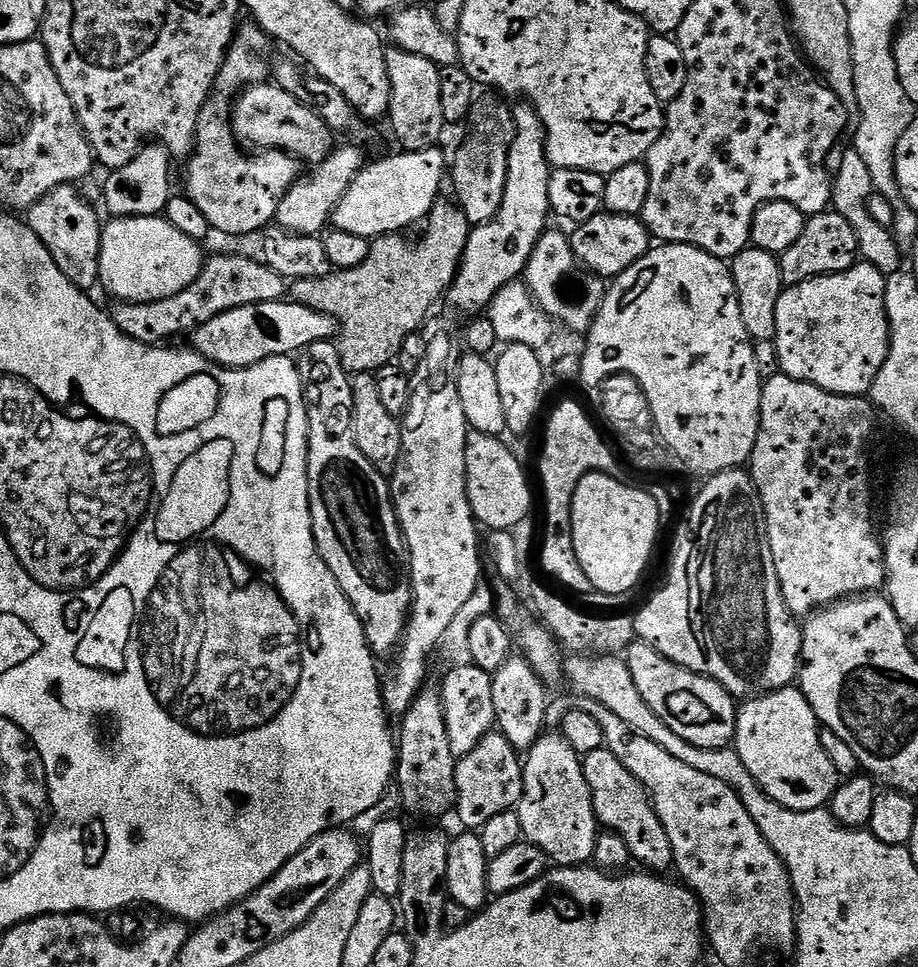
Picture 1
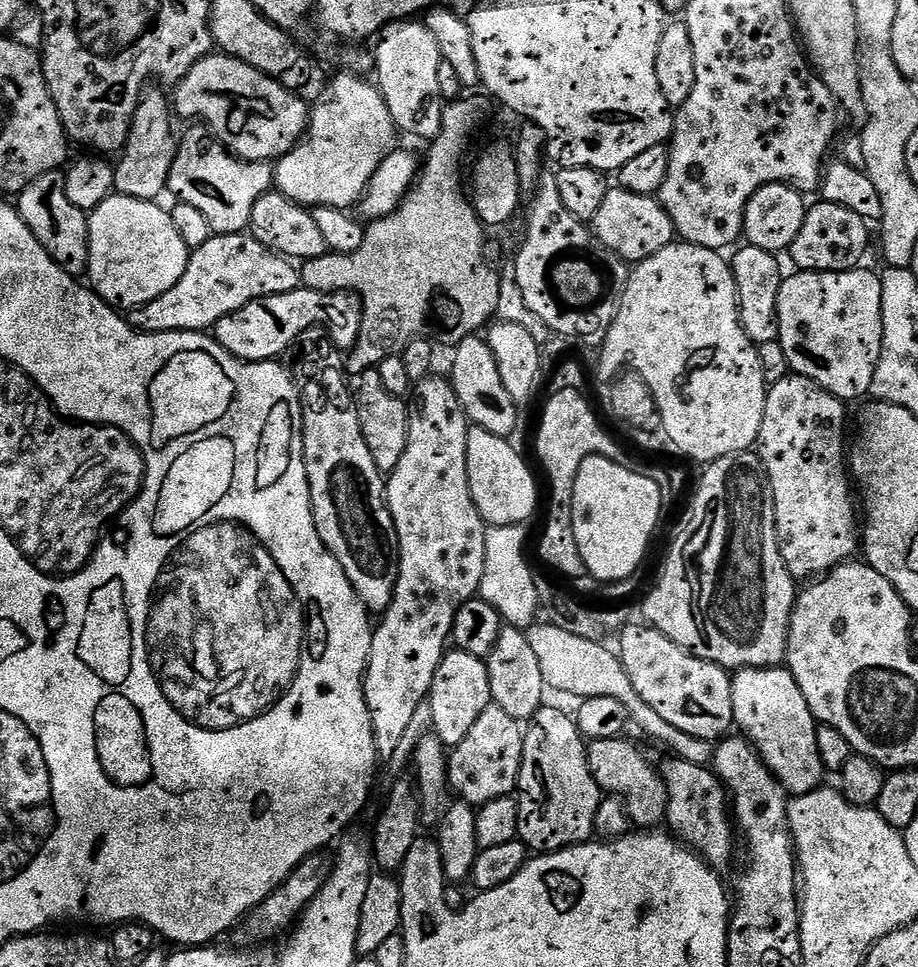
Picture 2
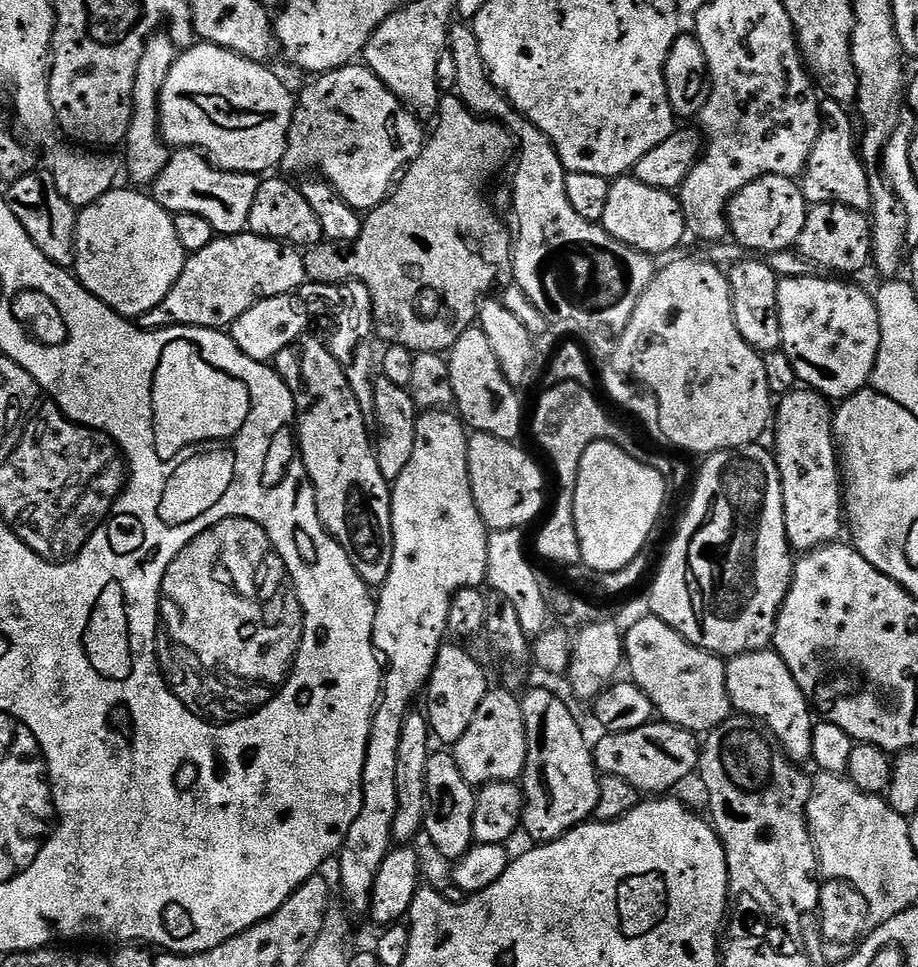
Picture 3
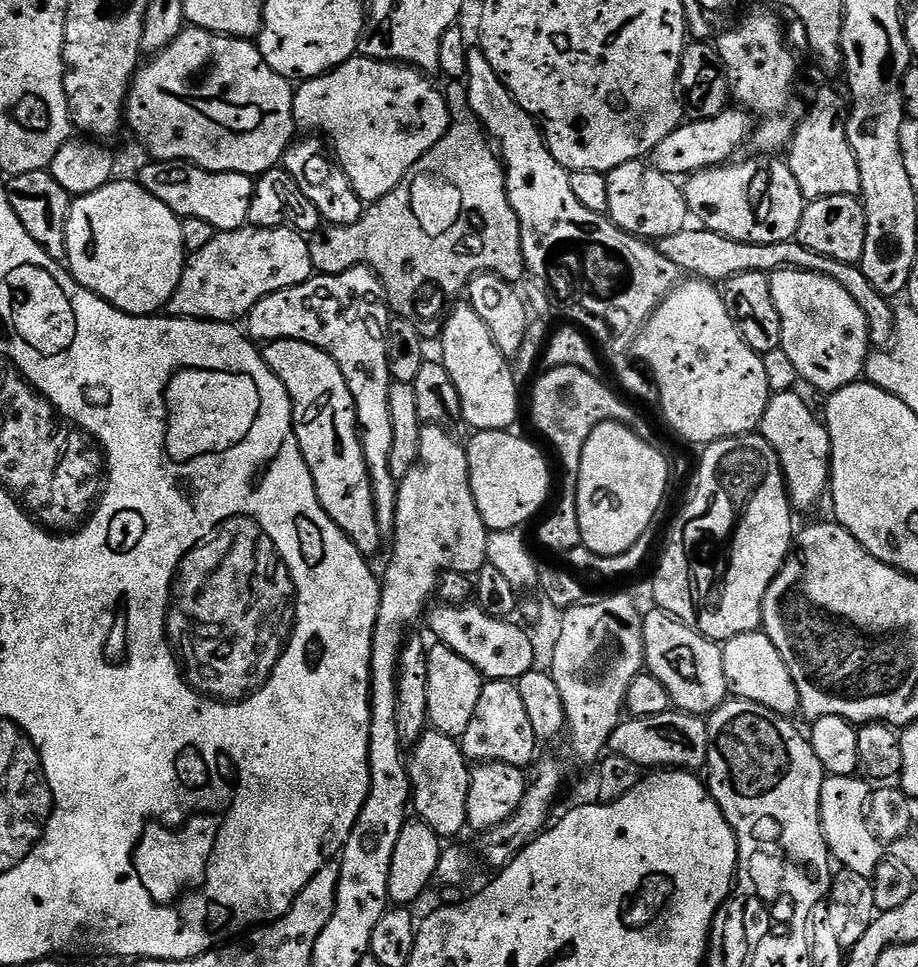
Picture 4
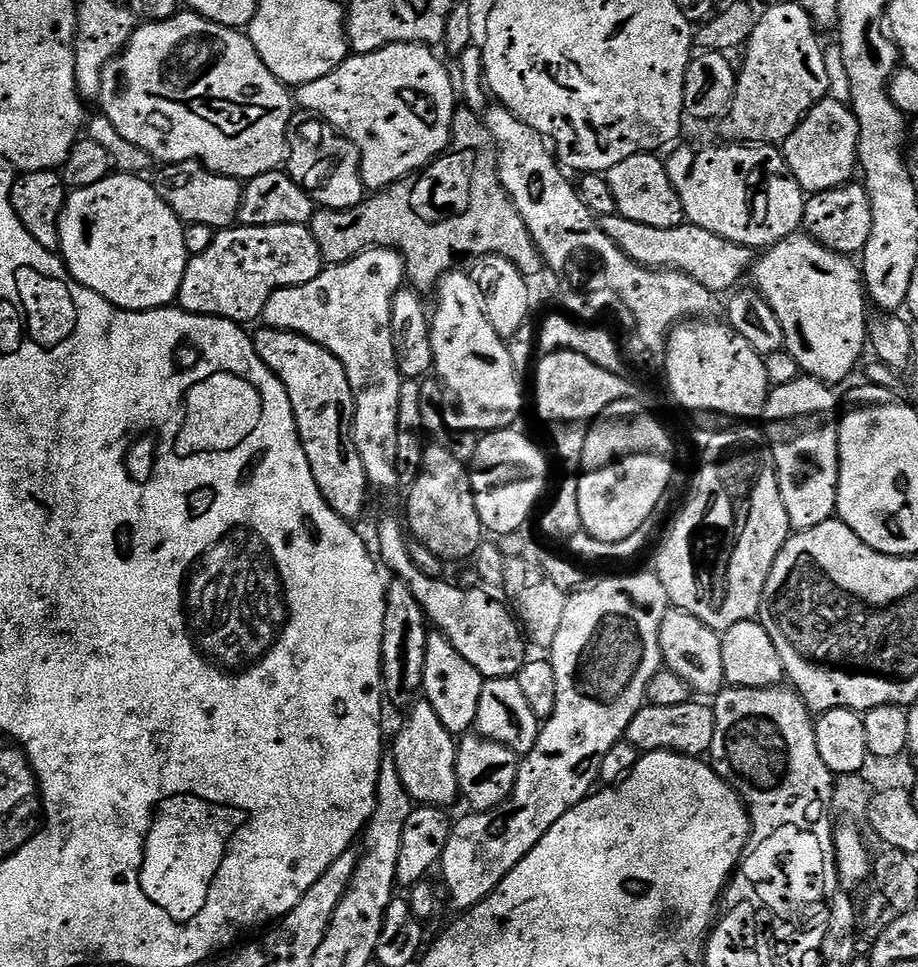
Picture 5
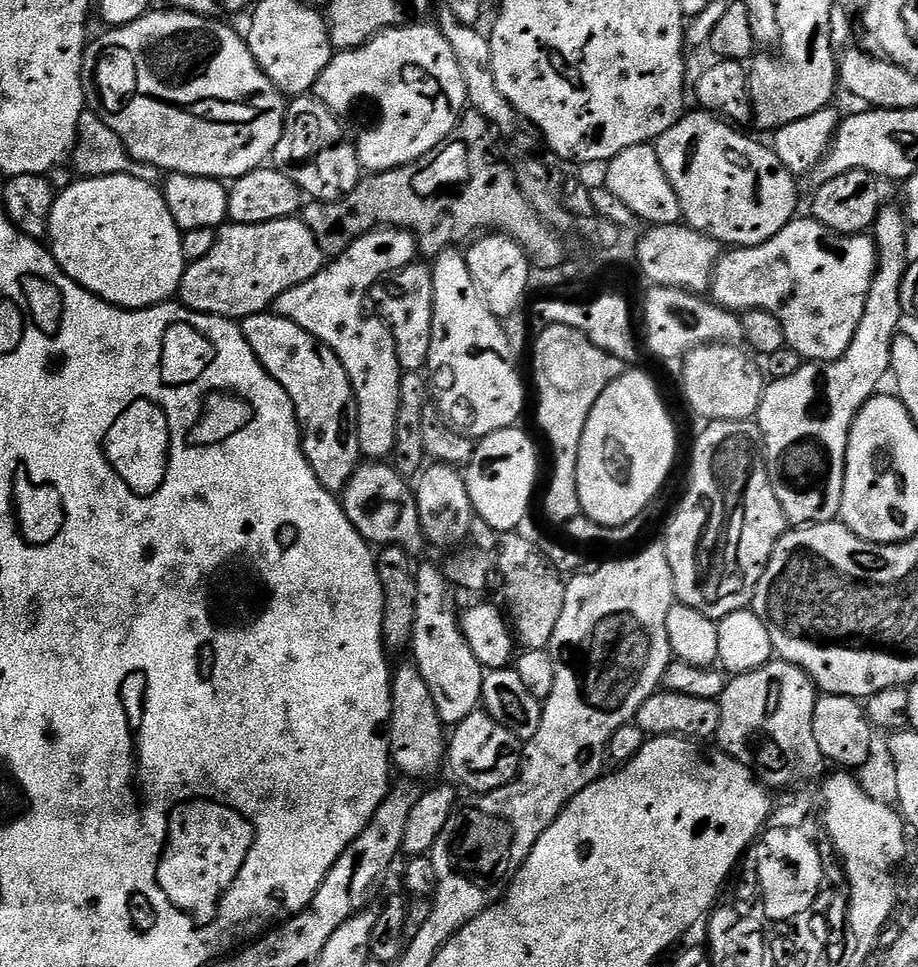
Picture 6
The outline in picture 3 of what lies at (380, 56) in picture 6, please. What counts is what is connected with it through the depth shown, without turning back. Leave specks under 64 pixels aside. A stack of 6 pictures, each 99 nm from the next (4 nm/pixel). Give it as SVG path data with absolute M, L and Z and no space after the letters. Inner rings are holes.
M363 63L346 64L332 72L317 75L313 80L316 81L306 85L304 93L301 96L299 93L294 100L288 145L282 161L283 171L312 174L317 168L320 171L317 173L332 185L351 208L367 214L388 199L398 177L424 149L426 131L420 125L421 117L402 103Z

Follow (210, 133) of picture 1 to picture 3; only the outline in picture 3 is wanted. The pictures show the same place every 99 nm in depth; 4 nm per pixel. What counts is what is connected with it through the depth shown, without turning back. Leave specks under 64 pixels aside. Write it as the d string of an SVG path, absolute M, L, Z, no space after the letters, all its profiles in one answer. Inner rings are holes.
M181 148L169 155L166 170L162 170L162 174L158 174L158 178L150 185L150 195L167 212L198 214L210 222L213 233L234 236L245 231L252 205L252 192L244 192L244 180L243 175L217 168L199 151Z

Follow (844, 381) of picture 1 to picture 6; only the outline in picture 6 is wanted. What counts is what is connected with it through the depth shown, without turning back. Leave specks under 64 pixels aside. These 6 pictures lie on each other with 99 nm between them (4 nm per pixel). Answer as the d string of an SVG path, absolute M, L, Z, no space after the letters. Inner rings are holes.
M794 218L782 230L778 230L778 234L774 234L774 238L770 238L761 244L754 244L751 248L733 247L731 250L725 251L717 261L715 272L712 275L710 299L714 304L720 304L724 308L729 308L732 312L743 314L749 312L751 308L758 310L766 310L770 314L774 314L774 318L778 318L778 322L784 324L784 338L787 347L796 351L804 362L819 362L825 364L831 360L842 358L842 354L846 354L846 350L850 346L850 342L854 338L854 334L858 330L858 326L862 322L862 310L866 306L866 294L870 294L870 286L872 285L872 277L876 274L876 242L871 235L861 234L859 236L839 236L837 232L830 231L826 226L822 226L818 221L811 218Z

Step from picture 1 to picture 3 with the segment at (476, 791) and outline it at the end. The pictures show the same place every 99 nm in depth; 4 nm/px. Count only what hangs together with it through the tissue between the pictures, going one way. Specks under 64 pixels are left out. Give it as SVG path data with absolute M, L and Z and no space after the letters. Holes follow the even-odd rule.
M489 687L486 698L482 698L482 706L478 706L478 711L474 713L474 722L470 722L470 730L466 730L466 734L462 734L454 745L458 770L464 772L467 780L480 786L519 781L528 757L528 735L520 705L521 697L515 696L512 693L515 691L507 687L499 687Z

